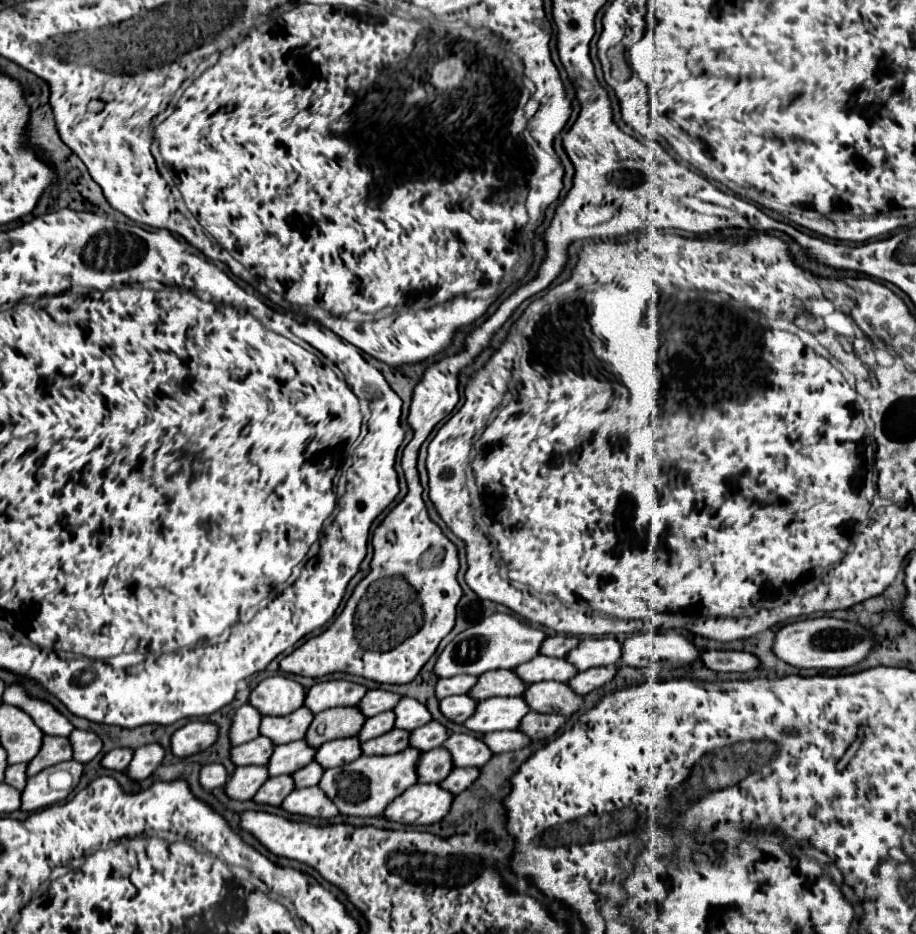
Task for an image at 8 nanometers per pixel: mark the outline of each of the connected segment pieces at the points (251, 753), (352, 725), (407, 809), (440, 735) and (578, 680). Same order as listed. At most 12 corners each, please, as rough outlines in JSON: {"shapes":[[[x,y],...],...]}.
{"shapes":[[[267,736],[231,748],[237,766],[267,764],[275,744]],[[351,708],[319,712],[307,730],[315,748],[357,736],[367,716]],[[415,784],[385,816],[417,826],[447,816],[455,794],[439,784]],[[433,720],[411,732],[409,746],[439,748],[451,732]],[[619,666],[577,672],[569,680],[577,694],[585,696],[591,690],[613,680]]]}

